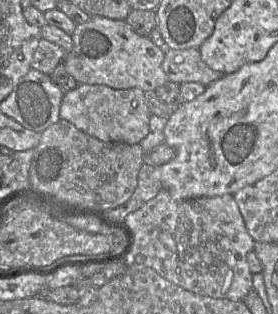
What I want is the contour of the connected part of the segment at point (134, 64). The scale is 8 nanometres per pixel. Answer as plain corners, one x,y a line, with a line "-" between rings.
91,16
87,22
76,25
71,37
73,47
63,63
79,84
100,84
113,89
139,88
146,92
154,91
168,81
162,69
166,49
135,33
125,20

